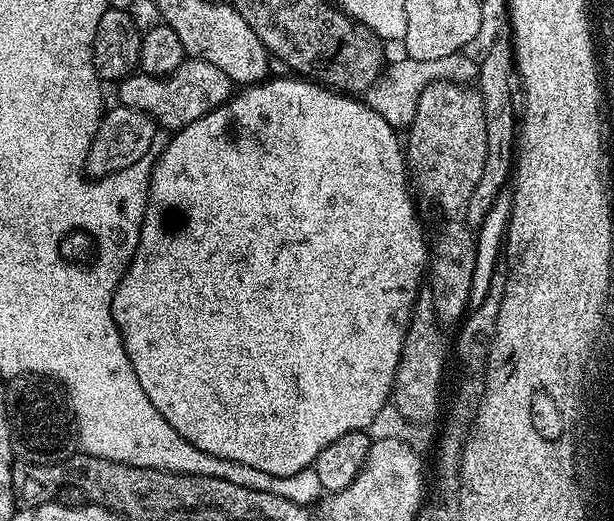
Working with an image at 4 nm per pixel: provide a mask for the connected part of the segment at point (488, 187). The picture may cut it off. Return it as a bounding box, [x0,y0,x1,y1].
[467,40,518,229]

